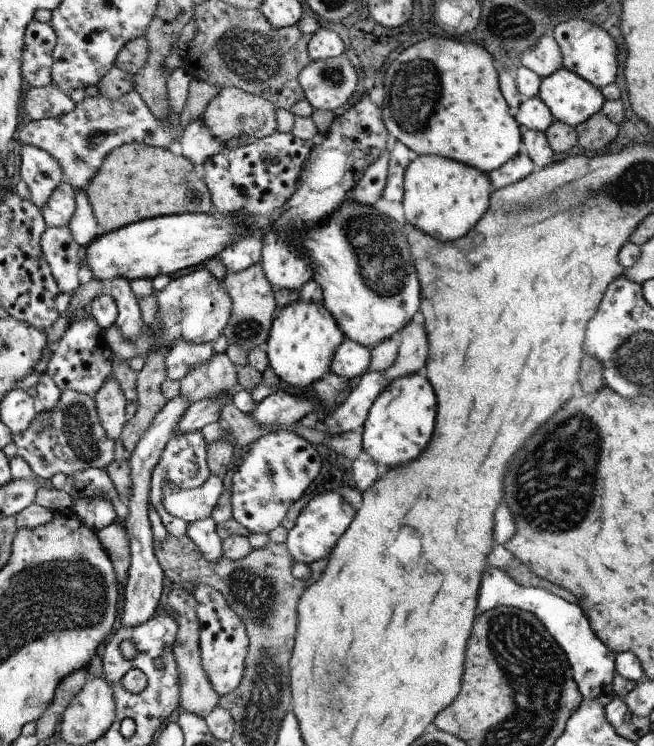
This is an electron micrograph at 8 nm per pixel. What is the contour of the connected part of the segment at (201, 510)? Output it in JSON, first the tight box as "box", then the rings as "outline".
{"box":[162,472,224,524],"outline":[[[211,472],[202,486],[188,490],[182,490],[172,482],[166,482],[162,486],[162,504],[170,514],[182,518],[187,524],[208,518],[224,492],[222,480],[220,476],[214,476],[214,472]]]}

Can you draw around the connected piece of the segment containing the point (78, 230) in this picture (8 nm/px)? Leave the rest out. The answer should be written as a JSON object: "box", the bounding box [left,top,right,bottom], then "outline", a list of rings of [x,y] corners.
{"box":[68,190,105,248],"outline":[[[75,190],[76,212],[70,218],[68,226],[74,240],[81,248],[90,246],[90,242],[103,235],[105,230],[97,223],[85,190]]]}

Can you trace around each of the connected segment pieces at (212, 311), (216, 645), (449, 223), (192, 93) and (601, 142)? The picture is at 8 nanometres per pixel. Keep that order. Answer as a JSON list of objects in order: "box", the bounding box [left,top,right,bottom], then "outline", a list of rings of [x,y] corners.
[{"box":[103,267,232,362],"outline":[[[196,267],[190,274],[172,277],[168,286],[154,295],[158,298],[156,320],[162,324],[158,330],[152,330],[144,325],[142,334],[136,340],[126,340],[122,336],[122,331],[118,330],[116,323],[103,331],[110,350],[124,362],[128,362],[136,356],[146,359],[151,349],[160,346],[167,350],[178,340],[188,340],[188,342],[196,342],[196,344],[214,342],[222,334],[230,320],[232,298],[226,292],[224,282],[216,280],[206,268]]]},{"box":[192,585,249,696],"outline":[[[198,585],[192,591],[197,602],[199,642],[202,668],[219,696],[228,694],[240,686],[248,654],[249,638],[240,616],[230,608],[228,600],[213,586]]]},{"box":[401,155,492,242],"outline":[[[419,155],[404,172],[401,202],[406,223],[440,242],[458,240],[486,214],[492,186],[489,175],[477,168],[438,155]]]},{"box":[181,78,222,130],"outline":[[[193,78],[189,82],[189,100],[186,101],[186,106],[181,112],[182,130],[186,130],[186,126],[192,120],[201,118],[202,113],[208,102],[212,100],[222,88],[216,84],[210,84],[206,80],[198,80]]]},{"box":[575,112,618,154],"outline":[[[602,112],[593,114],[575,127],[578,142],[586,152],[600,154],[618,136],[618,126],[614,126]]]}]

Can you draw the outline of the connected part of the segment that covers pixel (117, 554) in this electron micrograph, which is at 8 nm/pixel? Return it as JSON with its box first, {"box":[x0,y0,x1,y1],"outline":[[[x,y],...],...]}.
{"box":[98,522,130,588],"outline":[[[113,522],[112,525],[98,532],[98,538],[102,546],[106,548],[112,564],[114,564],[114,572],[116,572],[116,586],[123,588],[129,566],[130,566],[130,548],[127,530],[122,524]]]}

